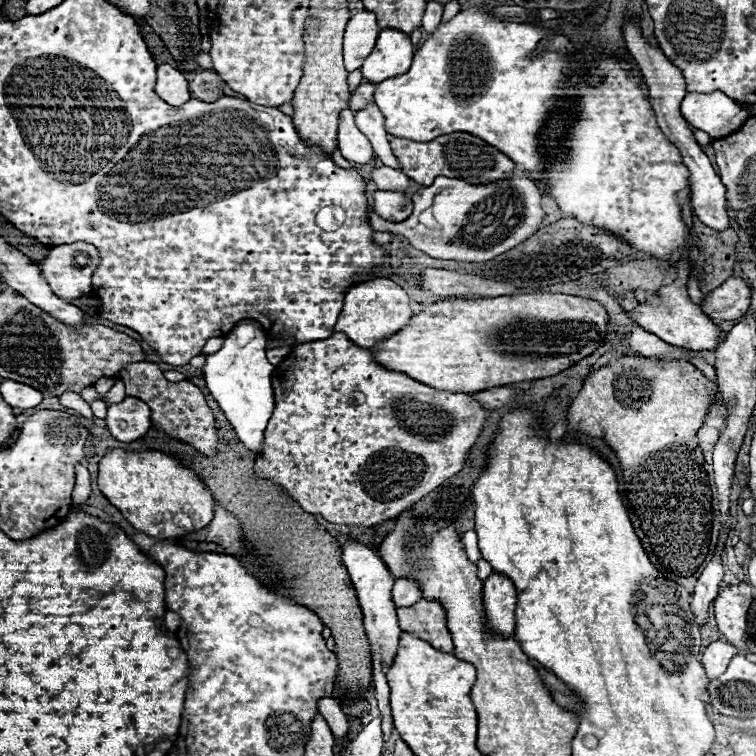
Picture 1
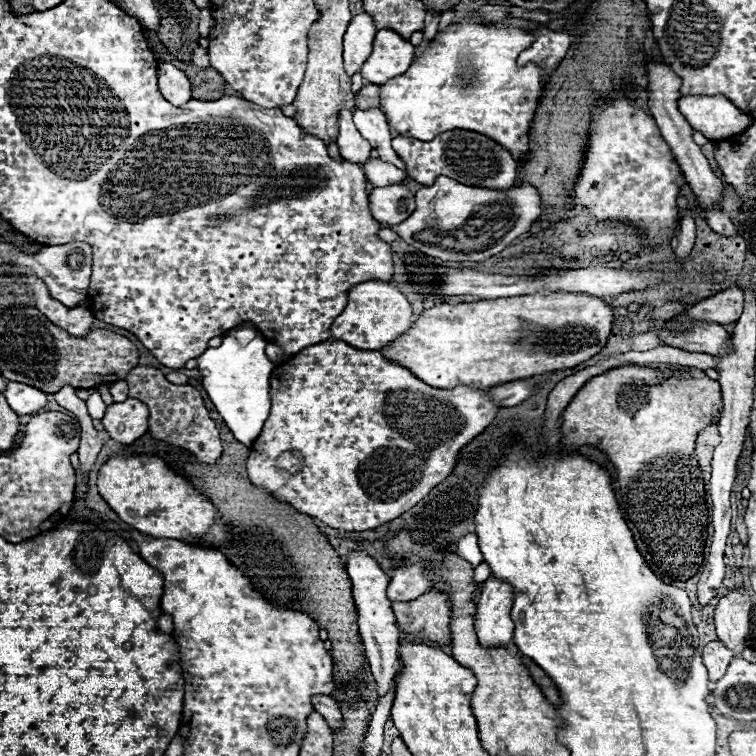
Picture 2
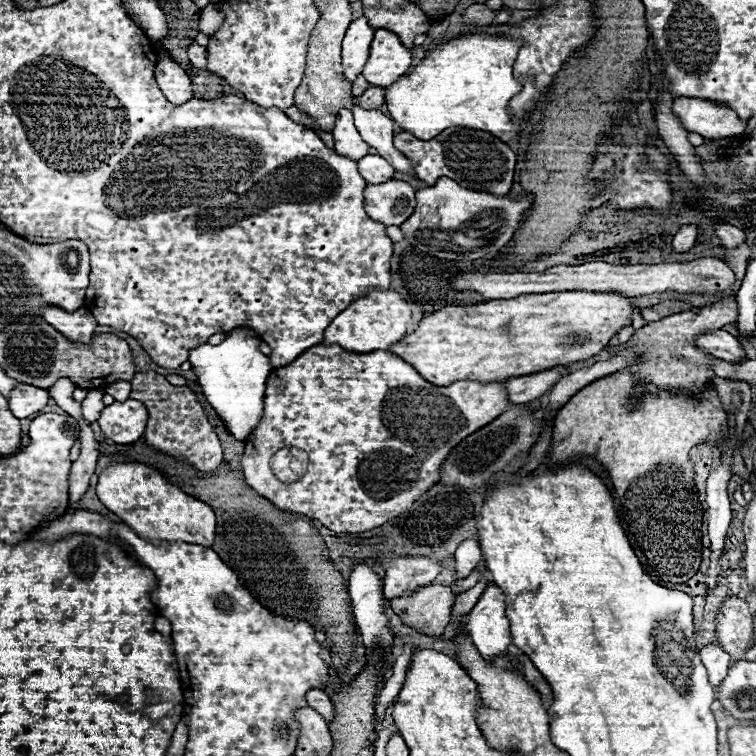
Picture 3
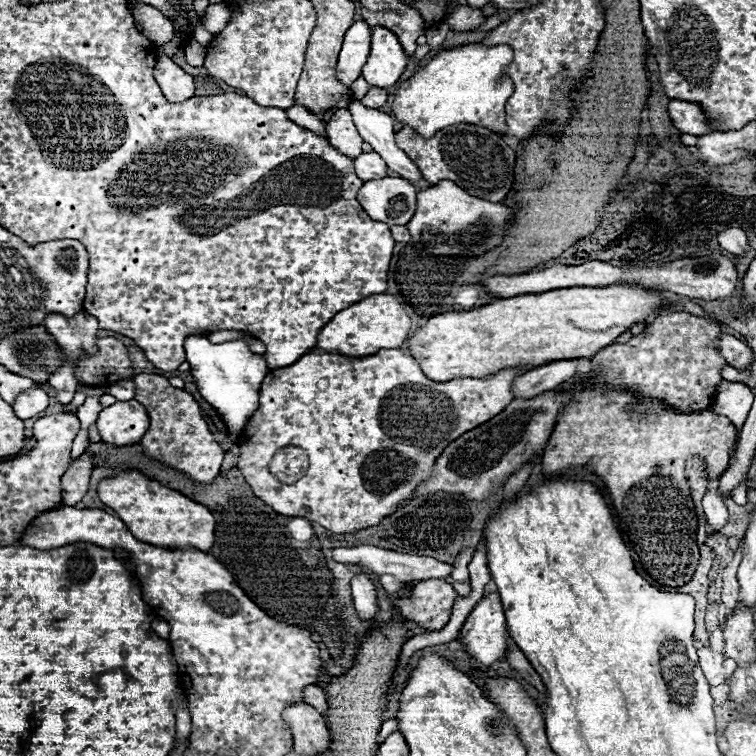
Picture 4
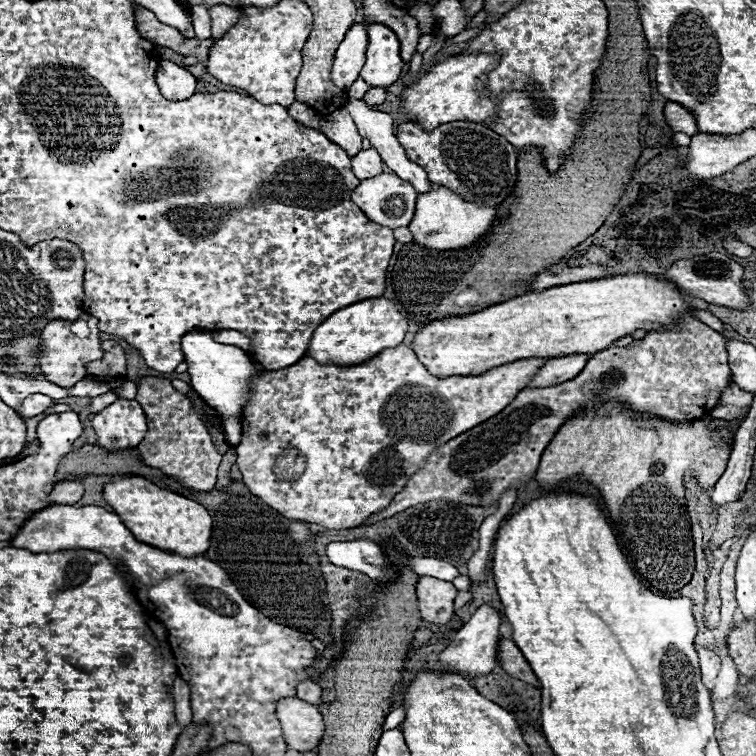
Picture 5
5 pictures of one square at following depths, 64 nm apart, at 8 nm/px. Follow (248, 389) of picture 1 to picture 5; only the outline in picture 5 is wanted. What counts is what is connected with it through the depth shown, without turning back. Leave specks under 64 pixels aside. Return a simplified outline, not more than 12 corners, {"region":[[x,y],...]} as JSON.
{"region":[[210,330],[182,338],[192,388],[240,420],[248,380],[260,374],[242,348]]}

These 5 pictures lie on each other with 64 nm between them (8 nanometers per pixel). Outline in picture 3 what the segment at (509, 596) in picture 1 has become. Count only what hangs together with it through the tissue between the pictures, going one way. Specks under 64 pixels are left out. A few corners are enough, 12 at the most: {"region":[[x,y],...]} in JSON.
{"region":[[488,586],[464,632],[484,660],[512,644],[504,594]]}

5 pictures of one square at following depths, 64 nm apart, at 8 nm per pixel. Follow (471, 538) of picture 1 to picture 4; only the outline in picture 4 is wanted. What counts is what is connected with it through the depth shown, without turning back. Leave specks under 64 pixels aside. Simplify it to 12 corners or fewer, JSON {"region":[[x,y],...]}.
{"region":[[474,548],[462,550],[454,564],[454,582],[468,582],[468,562]]}

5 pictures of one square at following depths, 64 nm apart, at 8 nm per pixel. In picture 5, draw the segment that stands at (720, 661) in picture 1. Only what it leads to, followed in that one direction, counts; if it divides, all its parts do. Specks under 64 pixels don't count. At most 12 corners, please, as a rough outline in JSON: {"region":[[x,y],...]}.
{"region":[[700,648],[702,682],[712,690],[720,656],[706,648]]}

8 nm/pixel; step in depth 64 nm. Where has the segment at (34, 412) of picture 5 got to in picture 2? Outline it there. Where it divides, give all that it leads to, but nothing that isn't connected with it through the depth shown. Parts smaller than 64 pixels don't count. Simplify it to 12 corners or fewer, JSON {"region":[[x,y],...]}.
{"region":[[8,382],[4,396],[18,416],[46,404],[46,392]]}

